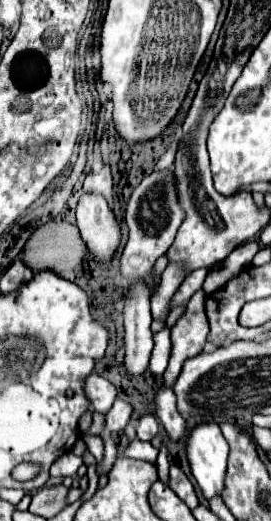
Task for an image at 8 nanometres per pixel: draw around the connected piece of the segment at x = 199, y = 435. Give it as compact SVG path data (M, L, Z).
M218 424L196 426L188 440L186 452L192 474L204 494L204 498L216 498L222 494L226 466L228 466L228 444Z

